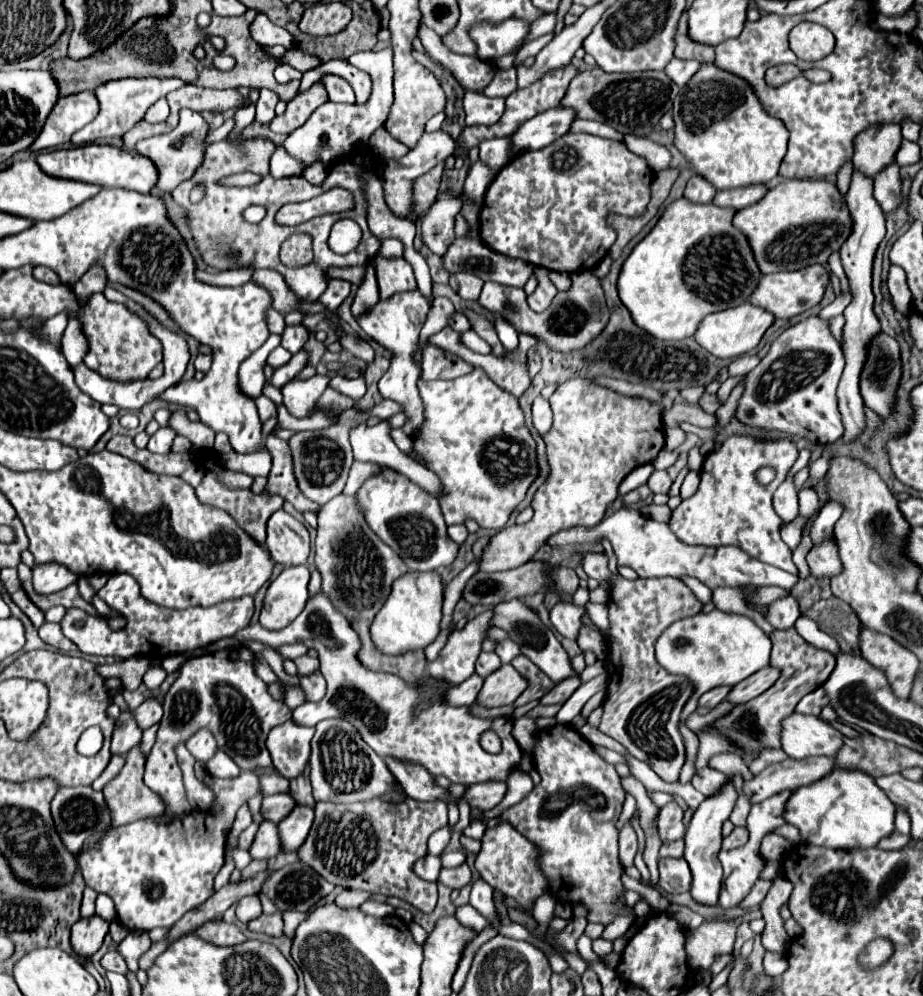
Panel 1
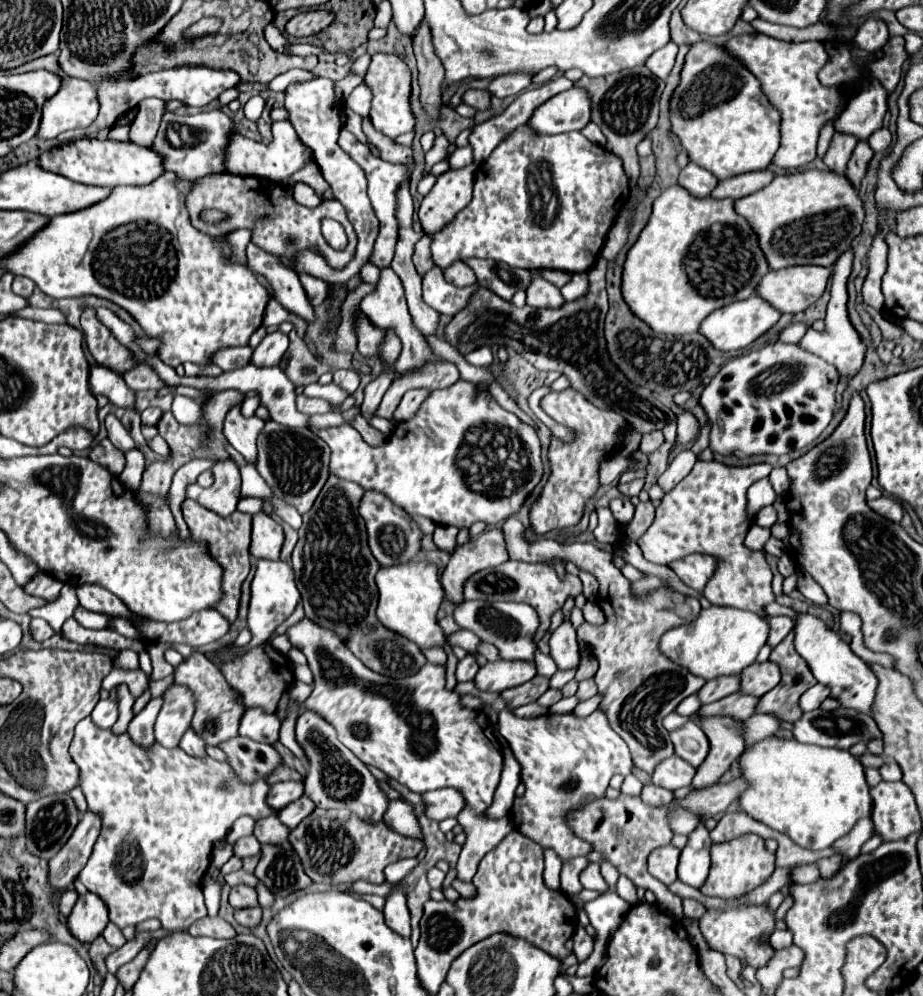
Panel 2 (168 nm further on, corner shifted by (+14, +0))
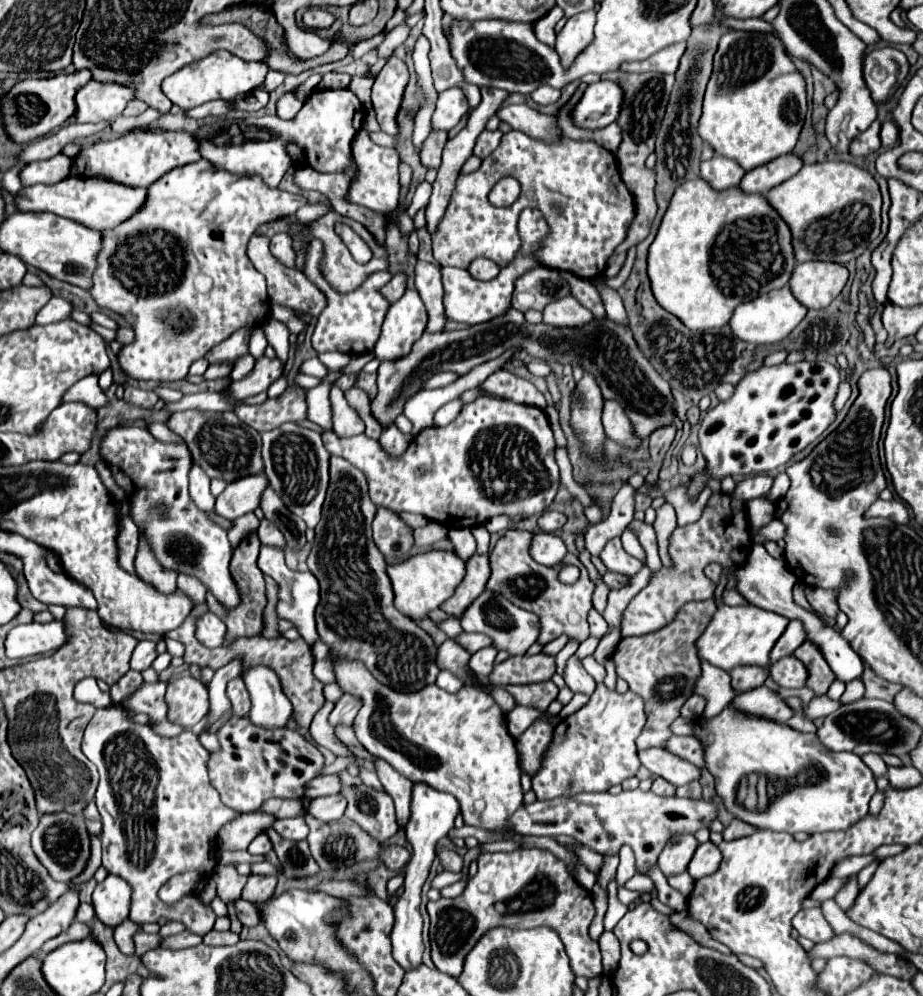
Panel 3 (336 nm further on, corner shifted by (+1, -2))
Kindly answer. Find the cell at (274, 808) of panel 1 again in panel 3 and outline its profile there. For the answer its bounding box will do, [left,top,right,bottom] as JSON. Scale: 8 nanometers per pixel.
[306,774,342,798]

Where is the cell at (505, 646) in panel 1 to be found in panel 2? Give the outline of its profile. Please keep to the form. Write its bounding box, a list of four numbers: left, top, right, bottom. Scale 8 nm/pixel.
[449,630,481,654]

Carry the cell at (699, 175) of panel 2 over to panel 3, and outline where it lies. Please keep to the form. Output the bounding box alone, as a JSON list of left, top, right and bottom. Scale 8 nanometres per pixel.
[700,154,746,190]

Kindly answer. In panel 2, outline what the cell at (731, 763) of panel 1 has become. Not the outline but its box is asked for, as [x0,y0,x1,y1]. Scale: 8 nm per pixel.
[671,722,709,766]

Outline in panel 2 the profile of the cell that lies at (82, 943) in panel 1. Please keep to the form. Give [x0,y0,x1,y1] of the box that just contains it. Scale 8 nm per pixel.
[67,894,109,944]

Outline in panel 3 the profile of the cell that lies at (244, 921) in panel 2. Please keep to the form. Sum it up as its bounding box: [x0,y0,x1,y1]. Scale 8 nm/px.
[234,898,260,926]

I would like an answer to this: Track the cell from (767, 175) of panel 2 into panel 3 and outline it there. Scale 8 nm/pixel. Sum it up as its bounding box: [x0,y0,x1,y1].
[740,154,804,194]

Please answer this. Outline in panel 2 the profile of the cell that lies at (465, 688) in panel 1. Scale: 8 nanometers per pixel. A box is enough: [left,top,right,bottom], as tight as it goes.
[455,654,479,682]

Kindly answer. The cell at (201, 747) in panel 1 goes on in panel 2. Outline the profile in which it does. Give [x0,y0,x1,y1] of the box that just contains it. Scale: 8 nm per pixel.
[155,686,193,748]

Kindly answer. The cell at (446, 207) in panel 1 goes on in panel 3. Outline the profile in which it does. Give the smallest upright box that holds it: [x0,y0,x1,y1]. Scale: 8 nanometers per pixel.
[416,260,446,332]

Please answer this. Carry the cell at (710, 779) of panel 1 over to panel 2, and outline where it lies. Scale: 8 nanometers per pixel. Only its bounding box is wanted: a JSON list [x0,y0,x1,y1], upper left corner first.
[651,756,697,790]

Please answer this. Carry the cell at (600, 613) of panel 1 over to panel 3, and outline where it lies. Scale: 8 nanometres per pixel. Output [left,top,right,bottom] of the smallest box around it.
[594,628,622,664]

